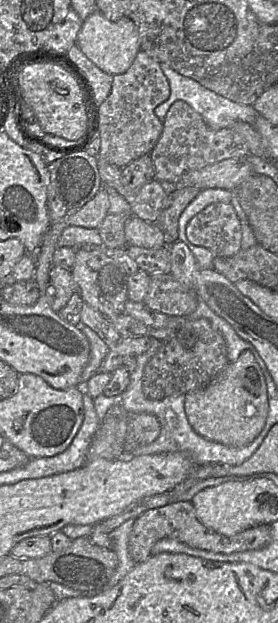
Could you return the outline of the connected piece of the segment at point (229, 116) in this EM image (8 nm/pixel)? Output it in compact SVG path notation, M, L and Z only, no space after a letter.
M165 63L161 64L161 70L169 82L169 97L166 101L159 104L154 112L155 115L163 122L171 105L178 100L182 100L190 105L197 113L199 113L206 124L212 129L227 128L236 122L245 122L253 124L258 116L253 106L243 105L232 100L229 100L201 85L196 80L183 76L177 71L173 70Z

